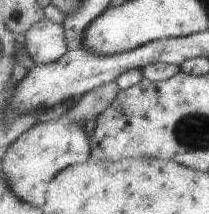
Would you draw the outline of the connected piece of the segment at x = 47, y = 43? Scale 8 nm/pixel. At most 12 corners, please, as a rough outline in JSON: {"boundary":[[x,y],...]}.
{"boundary":[[47,17],[21,39],[36,66],[68,53],[64,26]]}

